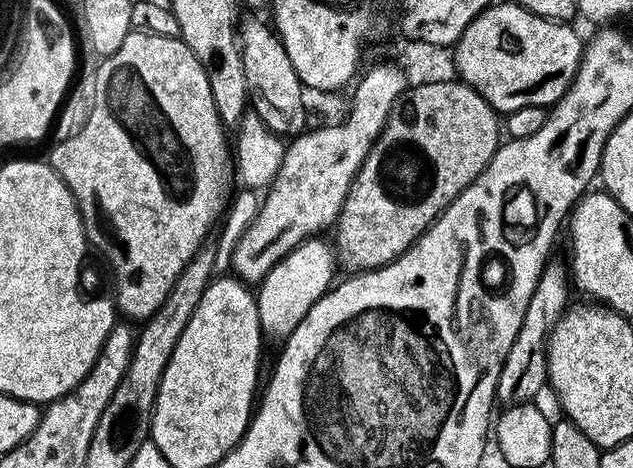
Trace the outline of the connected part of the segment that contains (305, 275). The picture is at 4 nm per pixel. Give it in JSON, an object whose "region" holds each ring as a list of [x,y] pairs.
{"region":[[[320,238],[305,239],[296,246],[282,261],[272,266],[270,272],[259,285],[257,297],[257,309],[259,310],[259,324],[265,337],[278,336],[287,339],[300,324],[307,319],[308,312],[316,304],[318,299],[324,297],[328,292],[332,278],[328,272],[314,272],[312,266],[316,265],[318,258],[324,254],[324,244]]]}

